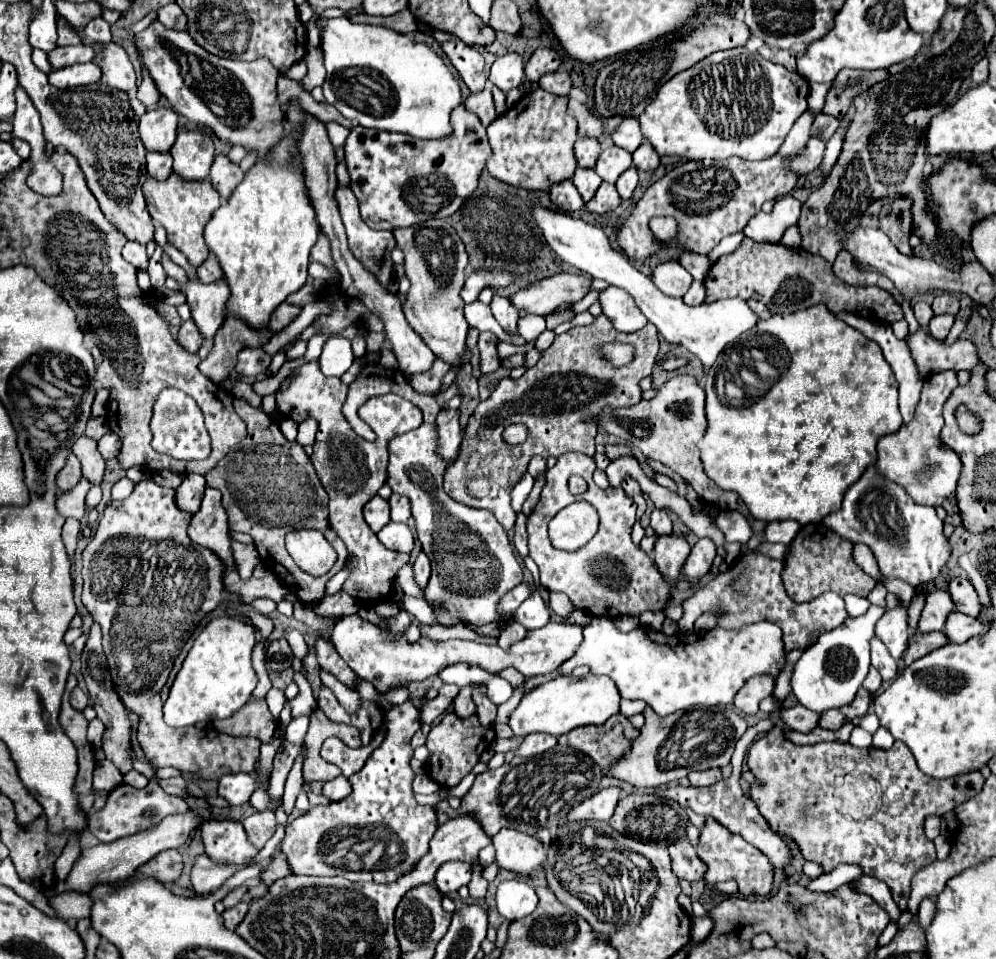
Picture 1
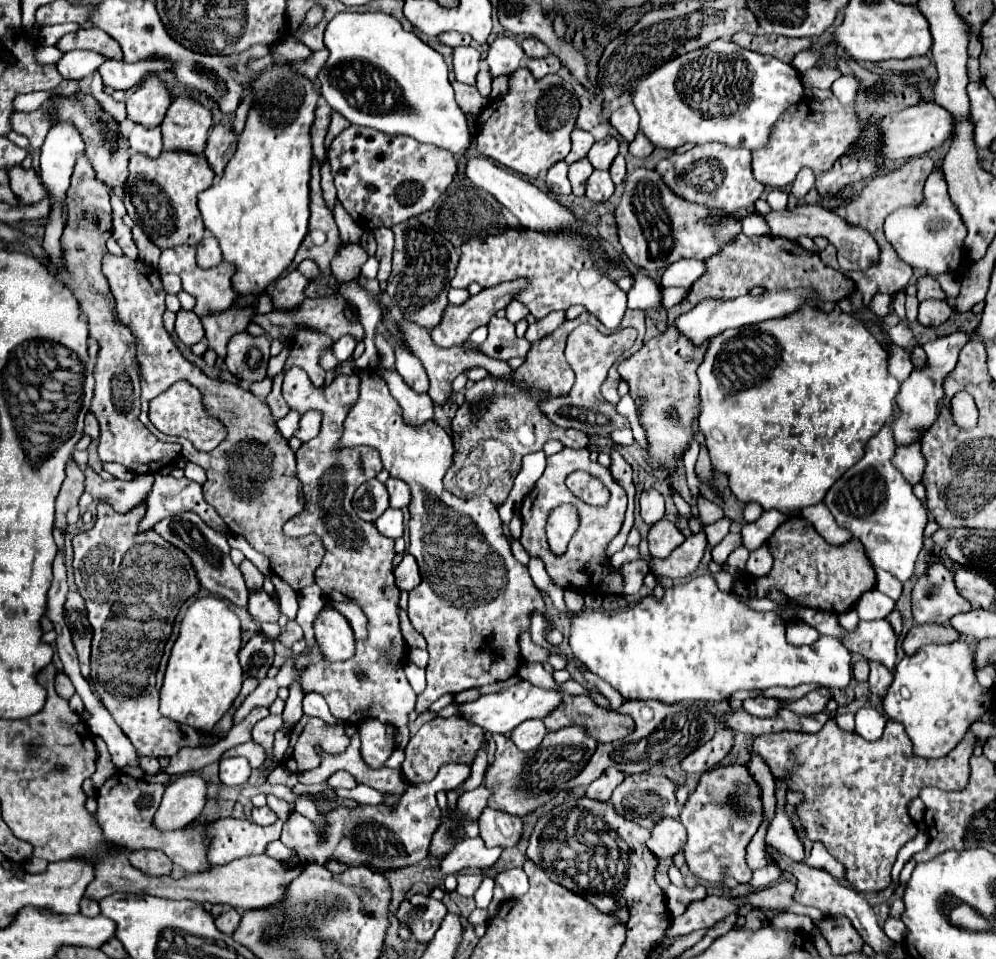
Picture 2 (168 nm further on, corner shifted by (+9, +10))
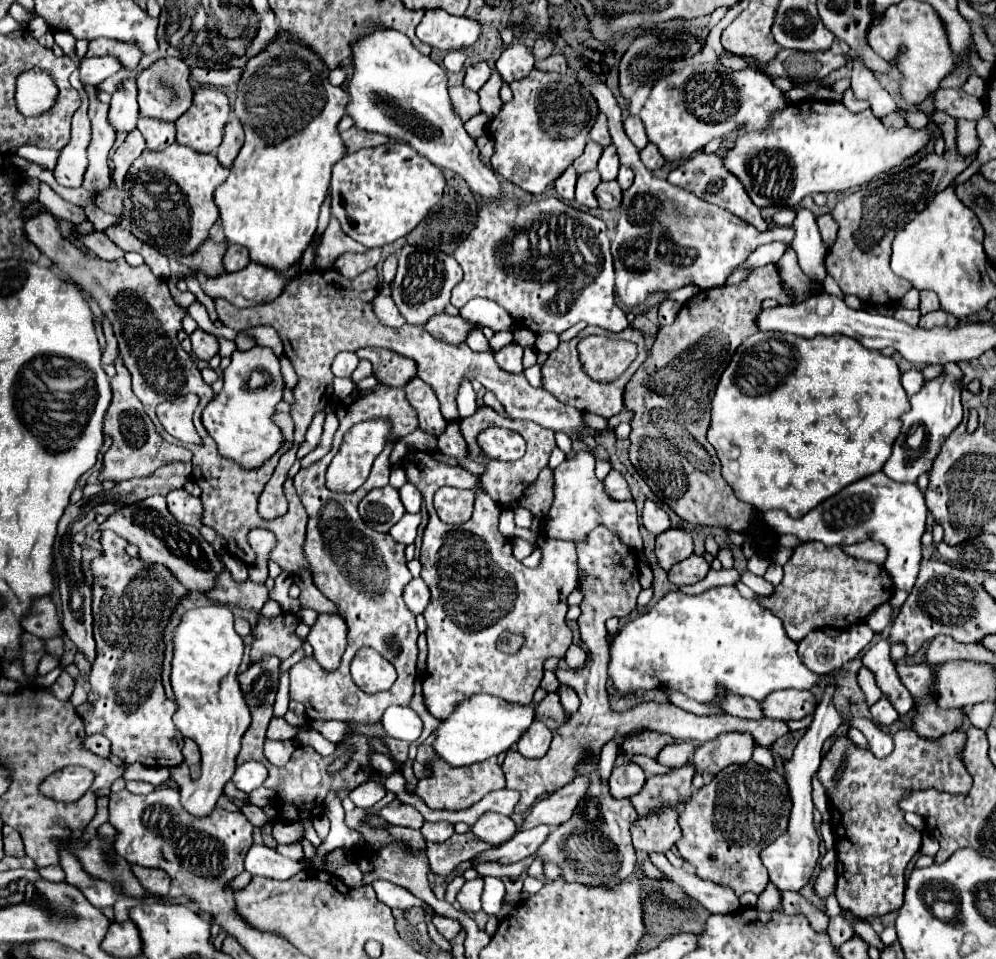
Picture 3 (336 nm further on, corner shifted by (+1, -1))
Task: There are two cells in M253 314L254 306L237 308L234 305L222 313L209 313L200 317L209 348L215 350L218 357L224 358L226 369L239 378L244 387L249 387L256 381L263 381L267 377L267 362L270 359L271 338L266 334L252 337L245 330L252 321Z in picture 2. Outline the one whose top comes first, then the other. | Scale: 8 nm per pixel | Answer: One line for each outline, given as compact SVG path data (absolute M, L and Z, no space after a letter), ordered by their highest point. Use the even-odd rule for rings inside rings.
M234 305L222 313L209 313L200 317L209 348L215 350L218 357L225 358L229 339L236 333L246 331L253 314L254 306L237 308Z
M246 331L231 336L224 358L226 369L239 378L244 387L267 377L267 362L270 359L270 340L268 335L252 337Z

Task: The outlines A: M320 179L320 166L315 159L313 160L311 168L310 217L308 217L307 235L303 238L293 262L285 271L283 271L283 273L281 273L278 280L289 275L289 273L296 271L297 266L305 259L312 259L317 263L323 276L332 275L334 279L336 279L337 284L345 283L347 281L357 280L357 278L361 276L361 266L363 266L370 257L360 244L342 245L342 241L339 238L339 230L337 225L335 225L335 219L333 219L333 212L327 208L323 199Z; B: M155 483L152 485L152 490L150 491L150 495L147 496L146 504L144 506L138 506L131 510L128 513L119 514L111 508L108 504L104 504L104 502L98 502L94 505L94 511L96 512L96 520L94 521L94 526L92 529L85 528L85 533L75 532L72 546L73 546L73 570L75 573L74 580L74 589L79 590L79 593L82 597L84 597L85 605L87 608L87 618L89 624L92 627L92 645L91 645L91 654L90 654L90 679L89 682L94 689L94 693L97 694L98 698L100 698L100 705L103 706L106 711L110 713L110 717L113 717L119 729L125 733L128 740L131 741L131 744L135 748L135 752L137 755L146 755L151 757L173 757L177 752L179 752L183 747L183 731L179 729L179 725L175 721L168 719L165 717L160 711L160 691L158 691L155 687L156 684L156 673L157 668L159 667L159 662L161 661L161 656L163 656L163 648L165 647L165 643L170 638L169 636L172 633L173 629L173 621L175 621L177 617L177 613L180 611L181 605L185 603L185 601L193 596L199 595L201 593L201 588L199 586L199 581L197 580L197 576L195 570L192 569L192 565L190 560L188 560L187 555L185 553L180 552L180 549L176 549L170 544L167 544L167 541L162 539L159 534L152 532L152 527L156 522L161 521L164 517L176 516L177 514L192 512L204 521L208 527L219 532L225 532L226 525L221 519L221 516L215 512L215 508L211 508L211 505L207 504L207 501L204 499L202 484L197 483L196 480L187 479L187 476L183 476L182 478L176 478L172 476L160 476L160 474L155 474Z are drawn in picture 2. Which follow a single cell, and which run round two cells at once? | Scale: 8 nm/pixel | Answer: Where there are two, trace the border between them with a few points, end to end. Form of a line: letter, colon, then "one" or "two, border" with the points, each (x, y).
A: two, border (342, 245), (329, 262), (330, 274)
B: two, border (145, 505), (137, 527), (140, 530), (151, 530)

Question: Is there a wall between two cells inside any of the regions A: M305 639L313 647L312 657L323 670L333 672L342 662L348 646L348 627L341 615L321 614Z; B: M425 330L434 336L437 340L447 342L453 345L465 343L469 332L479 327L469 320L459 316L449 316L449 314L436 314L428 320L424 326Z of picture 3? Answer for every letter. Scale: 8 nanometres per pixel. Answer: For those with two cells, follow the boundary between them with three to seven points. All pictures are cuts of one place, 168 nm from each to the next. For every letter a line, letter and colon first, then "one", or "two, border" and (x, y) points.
A: one
B: one

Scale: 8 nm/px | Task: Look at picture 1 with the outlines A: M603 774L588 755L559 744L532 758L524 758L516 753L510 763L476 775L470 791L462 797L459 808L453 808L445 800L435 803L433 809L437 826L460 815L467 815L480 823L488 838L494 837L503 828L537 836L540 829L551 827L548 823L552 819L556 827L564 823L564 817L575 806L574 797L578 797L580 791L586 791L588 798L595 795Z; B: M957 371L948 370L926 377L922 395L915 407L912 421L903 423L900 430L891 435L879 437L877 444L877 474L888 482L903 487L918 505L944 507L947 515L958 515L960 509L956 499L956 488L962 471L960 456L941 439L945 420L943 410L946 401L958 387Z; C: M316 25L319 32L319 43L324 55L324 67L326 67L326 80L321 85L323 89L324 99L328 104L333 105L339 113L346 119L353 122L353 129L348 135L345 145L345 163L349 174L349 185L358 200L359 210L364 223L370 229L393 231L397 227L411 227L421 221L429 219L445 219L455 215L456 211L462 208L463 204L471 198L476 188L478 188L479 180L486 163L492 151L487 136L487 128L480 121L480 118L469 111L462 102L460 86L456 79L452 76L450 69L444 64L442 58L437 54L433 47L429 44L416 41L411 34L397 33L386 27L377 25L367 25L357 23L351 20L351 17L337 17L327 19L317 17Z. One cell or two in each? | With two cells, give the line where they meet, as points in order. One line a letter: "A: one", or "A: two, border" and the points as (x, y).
A: one
B: one
C: two, border (461, 102), (450, 112), (451, 129), (440, 138), (418, 138), (402, 131), (354, 125)

